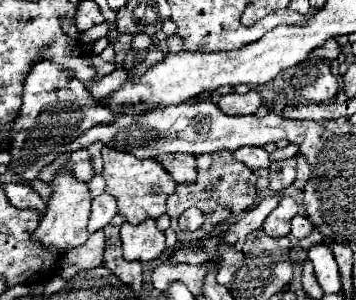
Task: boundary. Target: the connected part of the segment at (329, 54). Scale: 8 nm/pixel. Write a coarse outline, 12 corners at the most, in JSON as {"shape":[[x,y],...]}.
{"shape":[[328,40],[312,54],[322,60],[334,60],[340,54],[336,40]]}

